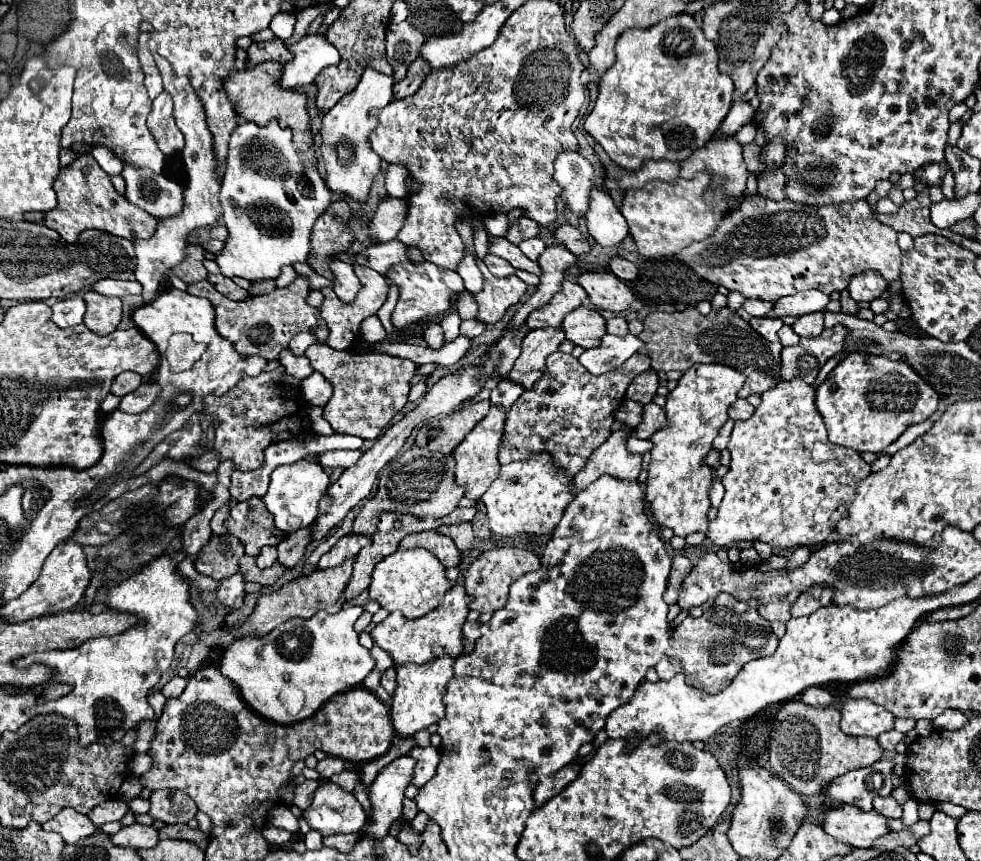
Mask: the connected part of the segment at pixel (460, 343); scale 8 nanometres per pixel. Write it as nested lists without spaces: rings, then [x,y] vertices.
[[[459,335],[453,343],[446,343],[439,349],[439,351],[433,351],[433,363],[439,363],[439,365],[445,365],[445,367],[451,367],[453,363],[457,363],[463,353],[469,349],[469,337],[465,335]]]

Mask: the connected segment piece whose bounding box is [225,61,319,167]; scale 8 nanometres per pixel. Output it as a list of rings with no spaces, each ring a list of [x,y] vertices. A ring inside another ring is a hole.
[[[275,61],[259,63],[253,69],[247,71],[237,71],[225,79],[225,89],[229,93],[229,99],[233,101],[237,113],[245,117],[247,121],[253,121],[257,125],[267,125],[271,119],[279,119],[283,127],[293,129],[293,141],[295,149],[299,151],[303,165],[307,167],[317,167],[319,161],[315,157],[315,133],[311,129],[311,117],[307,109],[307,95],[299,93],[295,89],[285,89],[277,81],[281,77],[283,65]]]

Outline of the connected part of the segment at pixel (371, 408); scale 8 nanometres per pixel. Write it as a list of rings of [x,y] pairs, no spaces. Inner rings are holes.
[[[311,345],[305,355],[311,367],[323,373],[333,383],[333,397],[323,409],[323,417],[329,421],[335,433],[357,435],[361,439],[377,439],[391,423],[393,415],[407,403],[409,381],[415,375],[415,363],[409,359],[389,357],[381,353],[351,353],[337,351],[329,345]]]

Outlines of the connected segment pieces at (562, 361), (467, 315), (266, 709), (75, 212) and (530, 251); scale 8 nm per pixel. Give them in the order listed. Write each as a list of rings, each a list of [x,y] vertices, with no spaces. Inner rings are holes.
[[[561,351],[551,353],[541,381],[537,381],[533,389],[525,391],[507,413],[505,431],[499,445],[499,463],[503,465],[529,459],[533,453],[547,451],[553,457],[553,465],[561,467],[565,477],[577,475],[589,453],[603,445],[603,441],[611,435],[615,413],[625,399],[629,383],[639,373],[649,369],[649,357],[635,353],[619,369],[605,375],[591,375],[573,355]]]
[[[467,290],[457,299],[457,311],[459,311],[461,319],[473,319],[477,315],[477,303],[475,303],[473,295],[467,293]]]
[[[345,603],[335,615],[319,611],[311,619],[289,619],[265,637],[237,639],[227,647],[219,671],[237,685],[241,697],[261,717],[281,725],[303,721],[333,695],[361,685],[361,681],[373,669],[375,661],[371,659],[369,651],[359,645],[359,635],[353,629],[353,623],[361,613],[363,607]],[[287,687],[301,689],[301,705],[291,707],[287,703],[285,707],[279,701],[281,691]]]
[[[81,155],[71,165],[63,167],[55,179],[53,185],[57,193],[57,207],[49,213],[45,213],[45,225],[53,231],[57,231],[67,243],[77,241],[79,233],[85,229],[99,229],[107,231],[125,239],[145,239],[155,233],[157,219],[143,209],[137,209],[135,205],[129,205],[111,185],[109,175],[99,167],[99,163],[93,159],[93,155]]]
[[[533,237],[533,239],[525,239],[519,243],[519,249],[531,259],[531,261],[537,261],[537,257],[545,251],[545,241],[541,237]]]

